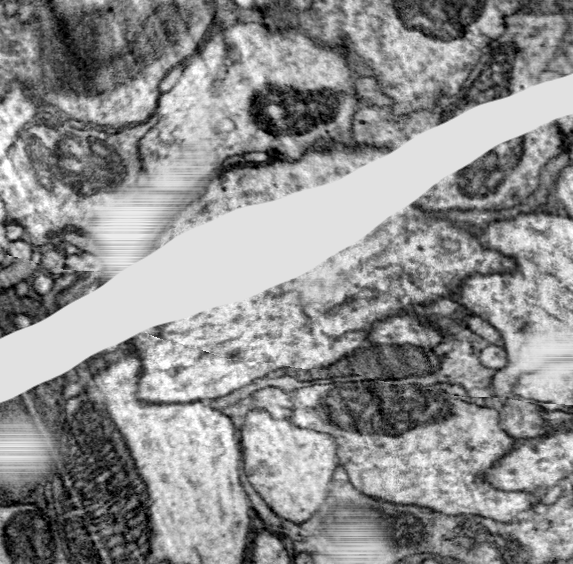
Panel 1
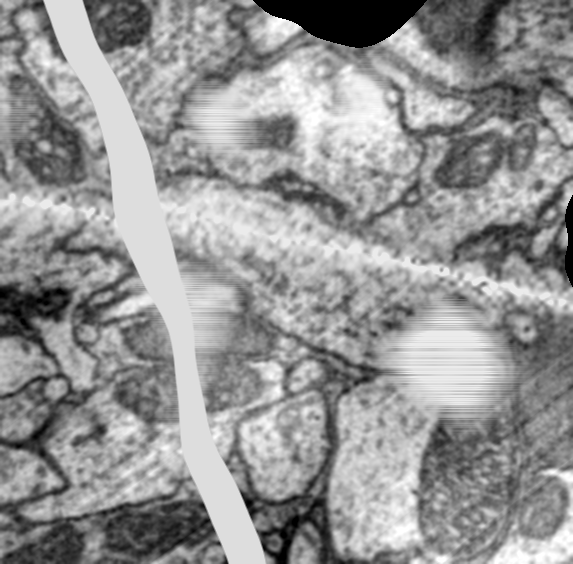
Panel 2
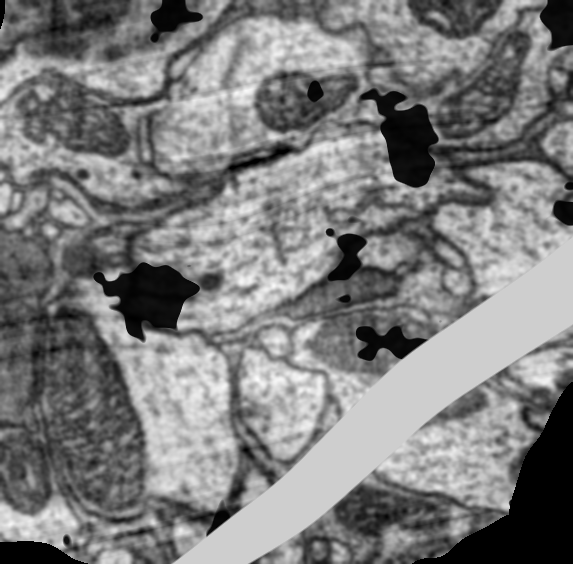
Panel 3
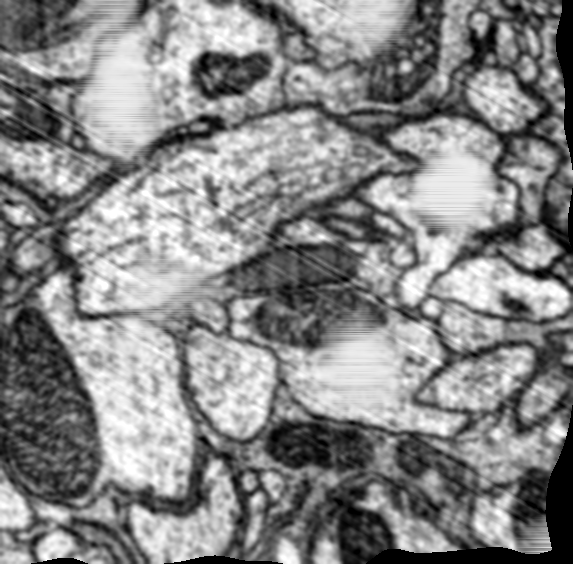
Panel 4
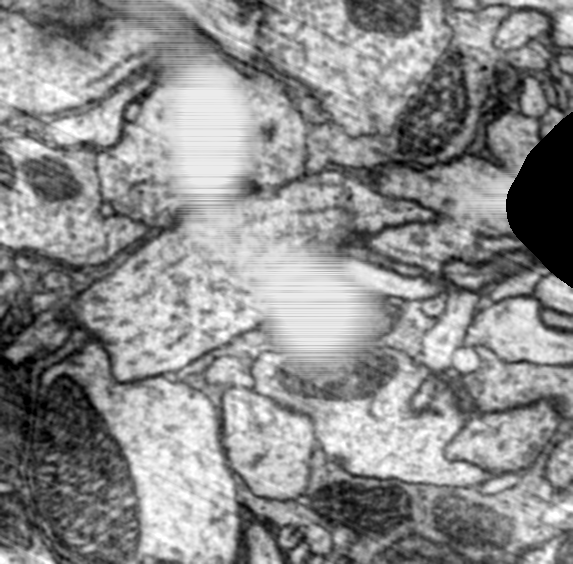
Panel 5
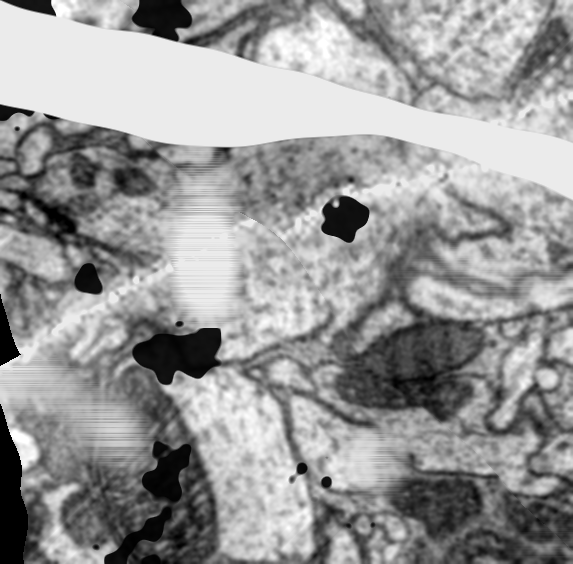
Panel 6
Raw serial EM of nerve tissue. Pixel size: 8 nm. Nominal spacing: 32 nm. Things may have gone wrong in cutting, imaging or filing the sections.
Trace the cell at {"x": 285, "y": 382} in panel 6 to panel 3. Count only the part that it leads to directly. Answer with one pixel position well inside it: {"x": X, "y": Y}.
{"x": 276, "y": 341}

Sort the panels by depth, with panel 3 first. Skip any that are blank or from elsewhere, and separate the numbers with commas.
3, 1, 4, 2, 5, 6

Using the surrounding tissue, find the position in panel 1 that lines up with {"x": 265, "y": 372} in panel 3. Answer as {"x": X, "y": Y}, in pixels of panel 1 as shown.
{"x": 271, "y": 432}

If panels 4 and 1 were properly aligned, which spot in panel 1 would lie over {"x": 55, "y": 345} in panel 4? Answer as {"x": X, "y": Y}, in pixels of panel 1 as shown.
{"x": 115, "y": 434}

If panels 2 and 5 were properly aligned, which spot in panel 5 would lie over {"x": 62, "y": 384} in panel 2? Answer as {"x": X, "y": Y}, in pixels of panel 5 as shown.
{"x": 459, "y": 355}

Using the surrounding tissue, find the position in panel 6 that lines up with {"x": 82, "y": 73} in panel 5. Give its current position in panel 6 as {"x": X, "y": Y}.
{"x": 199, "y": 3}

